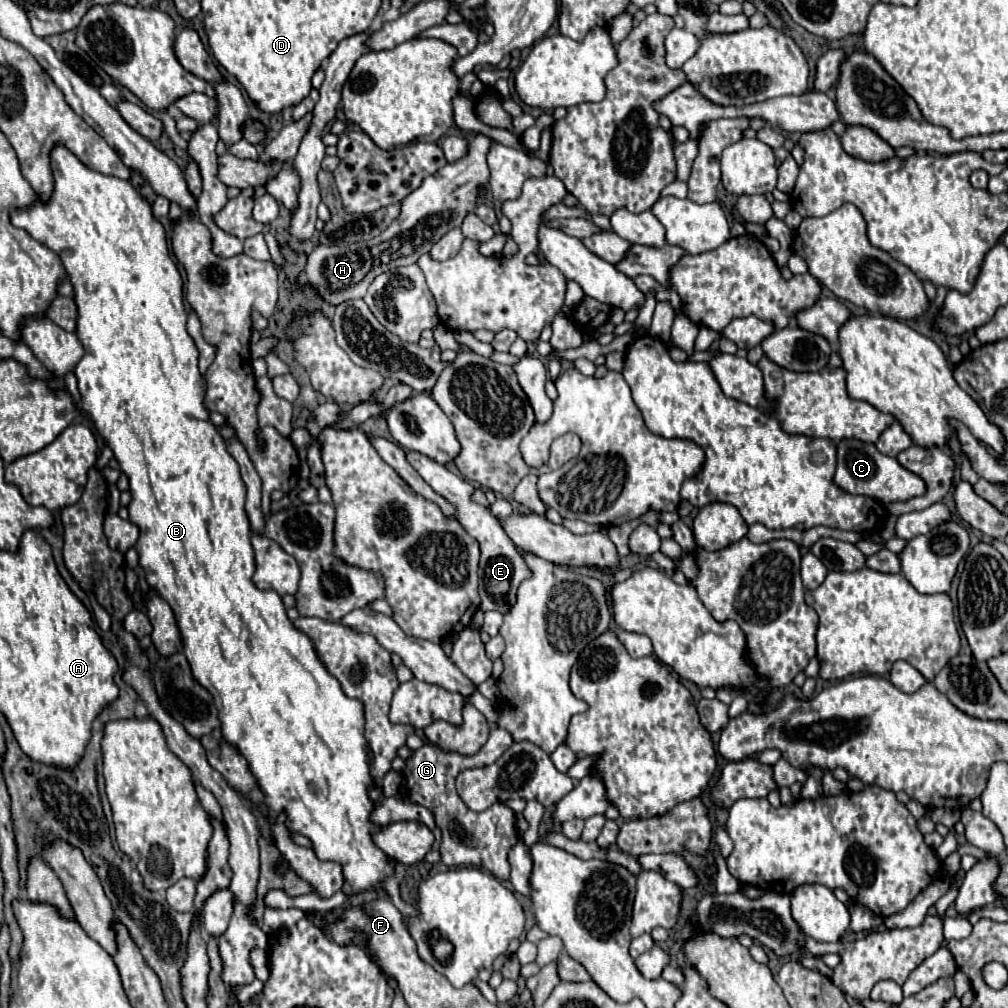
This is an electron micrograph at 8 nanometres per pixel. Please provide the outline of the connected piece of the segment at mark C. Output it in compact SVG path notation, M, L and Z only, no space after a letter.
M844 439L838 443L838 467L834 483L850 495L868 495L882 503L908 501L926 493L926 483L916 473L904 469L894 457L882 455L872 443L862 443L858 439Z

